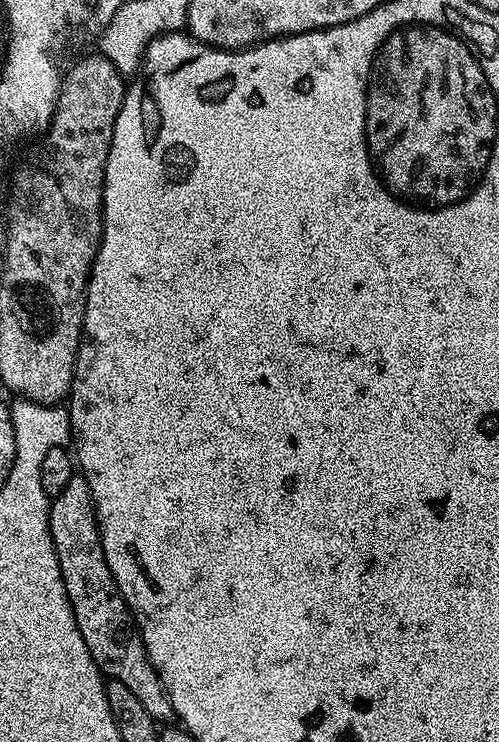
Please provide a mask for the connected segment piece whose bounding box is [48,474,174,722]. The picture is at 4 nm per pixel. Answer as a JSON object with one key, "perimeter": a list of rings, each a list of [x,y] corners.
{"perimeter":[[[73,474],[62,494],[51,497],[48,521],[62,570],[62,582],[74,610],[74,622],[78,622],[78,630],[82,630],[82,638],[86,638],[94,662],[105,677],[122,682],[122,686],[138,698],[152,720],[171,721],[174,713],[170,698],[146,654],[146,646],[136,629],[136,617],[122,598],[114,574],[110,574],[110,566],[106,566],[100,527],[96,525],[96,510],[92,507],[90,486],[83,474]]]}

